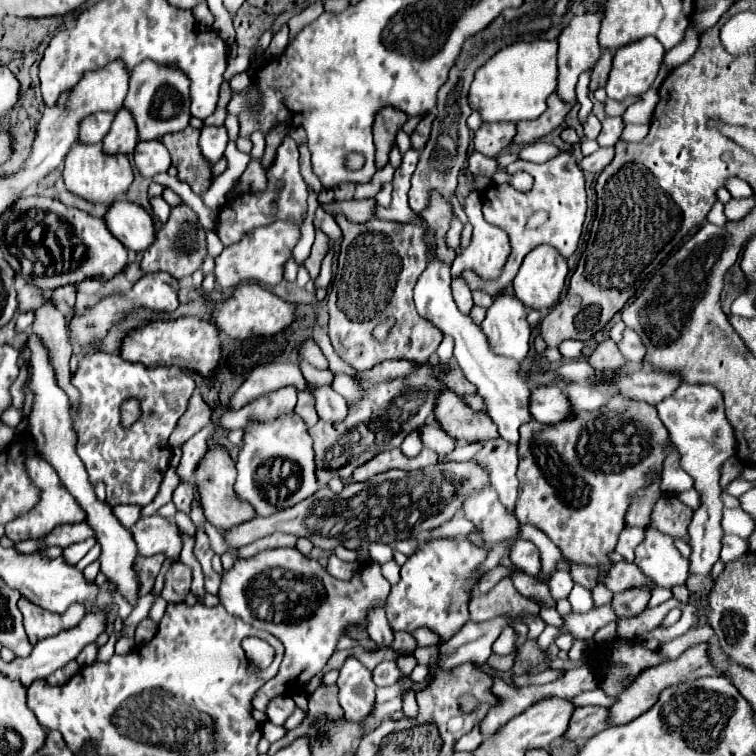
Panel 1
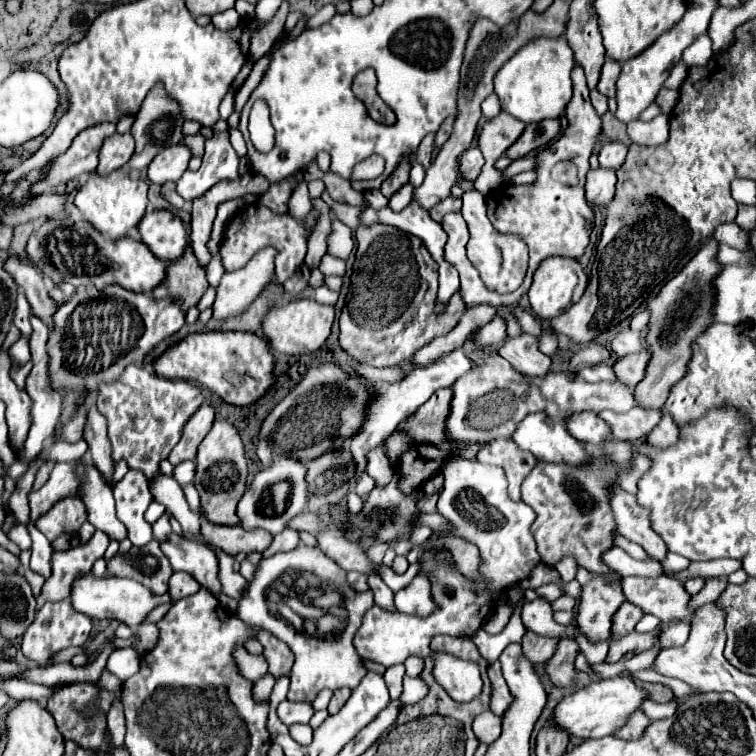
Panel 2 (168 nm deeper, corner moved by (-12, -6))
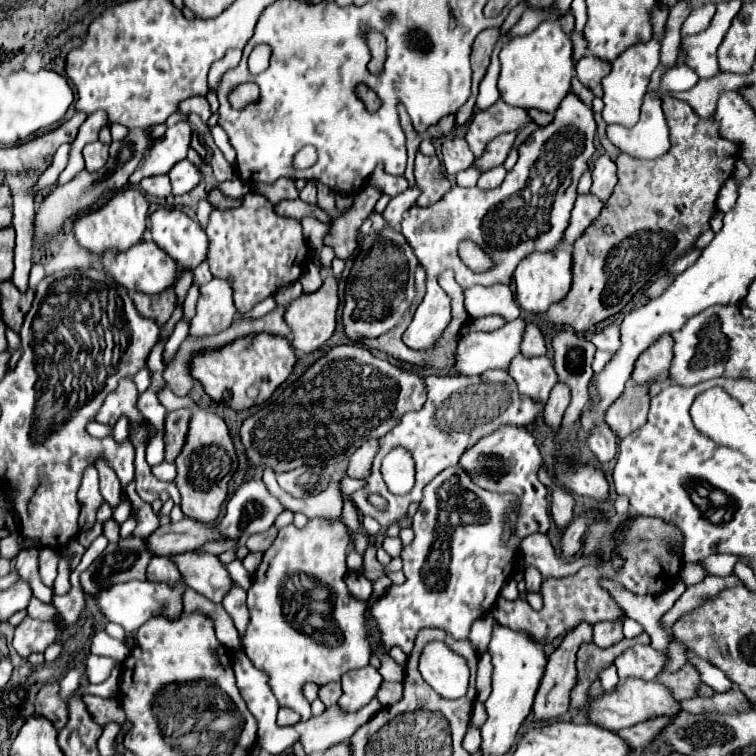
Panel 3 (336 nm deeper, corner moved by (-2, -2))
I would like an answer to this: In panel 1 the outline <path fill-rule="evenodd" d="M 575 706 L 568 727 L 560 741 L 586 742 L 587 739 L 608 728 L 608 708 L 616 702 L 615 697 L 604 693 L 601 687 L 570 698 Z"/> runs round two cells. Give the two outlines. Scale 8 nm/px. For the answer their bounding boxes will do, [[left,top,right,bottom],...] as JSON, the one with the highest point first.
[[570,687,616,708],[560,706,608,742]]

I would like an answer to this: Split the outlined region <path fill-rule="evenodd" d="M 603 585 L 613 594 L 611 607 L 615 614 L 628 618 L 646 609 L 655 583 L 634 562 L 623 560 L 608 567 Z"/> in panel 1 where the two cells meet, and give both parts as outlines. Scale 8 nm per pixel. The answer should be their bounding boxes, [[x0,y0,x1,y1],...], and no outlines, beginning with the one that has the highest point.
[[603,560,655,594],[611,586,653,618]]

